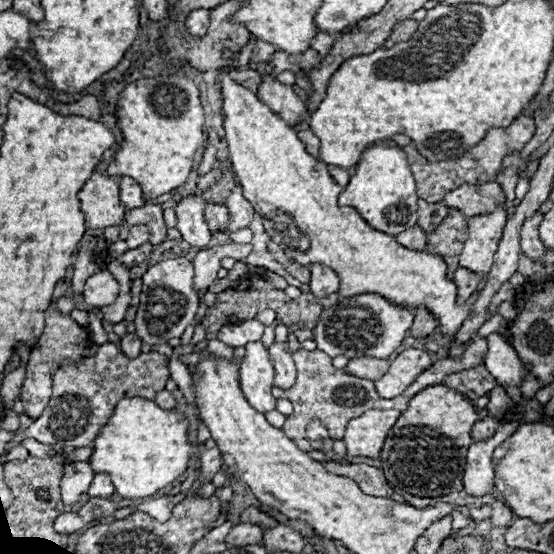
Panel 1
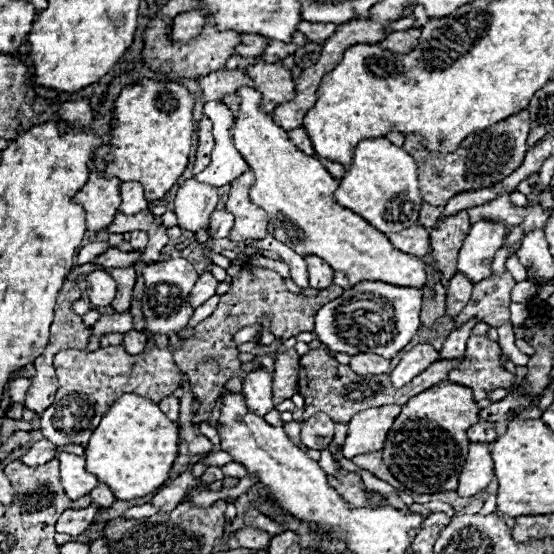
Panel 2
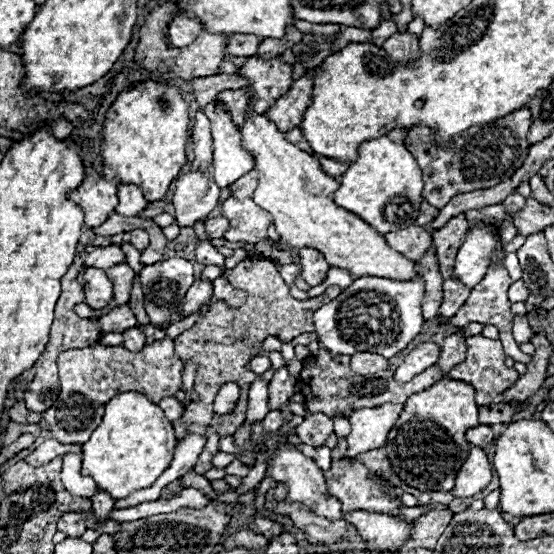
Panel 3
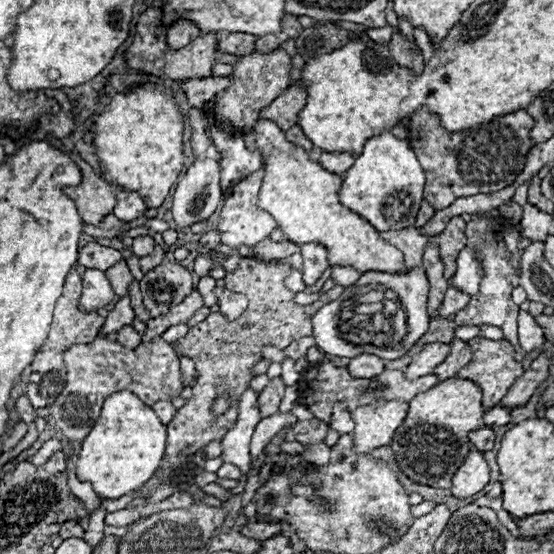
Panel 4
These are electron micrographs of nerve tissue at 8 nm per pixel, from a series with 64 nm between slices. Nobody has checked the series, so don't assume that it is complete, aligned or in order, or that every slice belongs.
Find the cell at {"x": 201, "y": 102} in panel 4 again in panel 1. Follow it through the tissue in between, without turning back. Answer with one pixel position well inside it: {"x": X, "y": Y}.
{"x": 250, "y": 78}

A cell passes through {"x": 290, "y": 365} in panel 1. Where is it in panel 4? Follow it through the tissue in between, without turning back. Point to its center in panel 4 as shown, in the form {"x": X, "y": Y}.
{"x": 271, "y": 396}

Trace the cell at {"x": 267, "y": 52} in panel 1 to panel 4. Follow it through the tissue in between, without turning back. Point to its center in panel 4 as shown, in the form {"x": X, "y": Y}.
{"x": 239, "y": 44}

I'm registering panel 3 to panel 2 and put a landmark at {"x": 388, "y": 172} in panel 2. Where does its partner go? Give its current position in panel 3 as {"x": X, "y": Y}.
{"x": 388, "y": 172}

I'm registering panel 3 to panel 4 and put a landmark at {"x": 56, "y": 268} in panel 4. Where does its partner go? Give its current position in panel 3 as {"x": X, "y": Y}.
{"x": 55, "y": 270}

